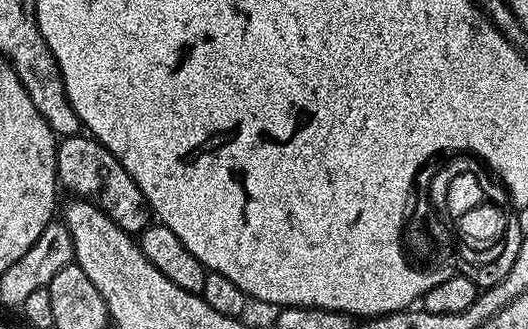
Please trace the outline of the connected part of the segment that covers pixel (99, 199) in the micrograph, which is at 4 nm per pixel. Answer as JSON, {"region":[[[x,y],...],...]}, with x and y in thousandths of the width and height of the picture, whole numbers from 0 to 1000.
{"region":[[[169,410],[119,416],[110,429],[110,544],[119,578],[142,602],[172,611],[212,678],[220,678],[237,708],[267,711],[286,681],[288,650],[265,568],[235,520],[235,508],[199,447]]]}

